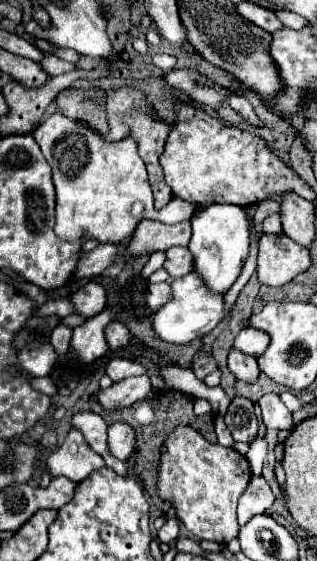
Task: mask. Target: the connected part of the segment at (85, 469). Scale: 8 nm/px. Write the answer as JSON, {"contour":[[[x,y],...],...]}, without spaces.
{"contour":[[[71,429],[63,441],[61,447],[57,447],[47,457],[47,472],[42,475],[41,487],[48,487],[53,477],[69,477],[71,481],[83,481],[93,471],[99,471],[105,467],[103,457],[95,453],[83,439],[83,435],[77,429]]]}

